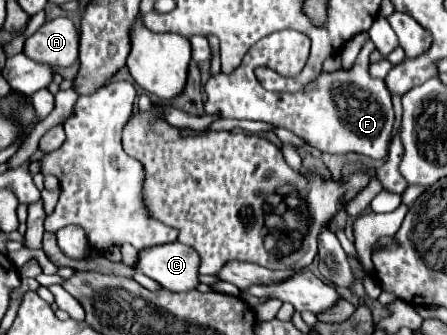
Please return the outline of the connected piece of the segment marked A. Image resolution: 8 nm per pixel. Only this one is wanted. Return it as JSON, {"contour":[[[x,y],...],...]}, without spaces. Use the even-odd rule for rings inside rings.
{"contour":[[[66,17],[46,21],[24,43],[24,55],[50,67],[68,67],[78,59],[78,31]]]}

